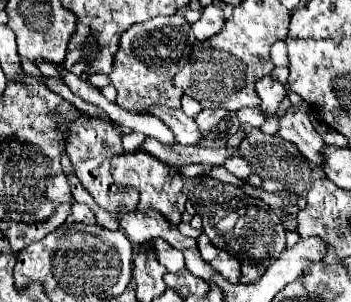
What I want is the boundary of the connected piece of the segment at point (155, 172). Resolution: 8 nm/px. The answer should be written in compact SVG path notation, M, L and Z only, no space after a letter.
M133 152L133 154L121 154L117 158L111 160L111 172L113 172L113 182L117 188L125 190L125 188L133 188L139 192L139 204L137 204L137 210L157 210L159 214L163 214L167 218L167 222L171 222L171 226L179 226L181 222L181 216L185 212L185 196L181 192L183 188L183 180L179 178L179 174L159 162L157 158L149 156L149 154L143 154L143 152Z

